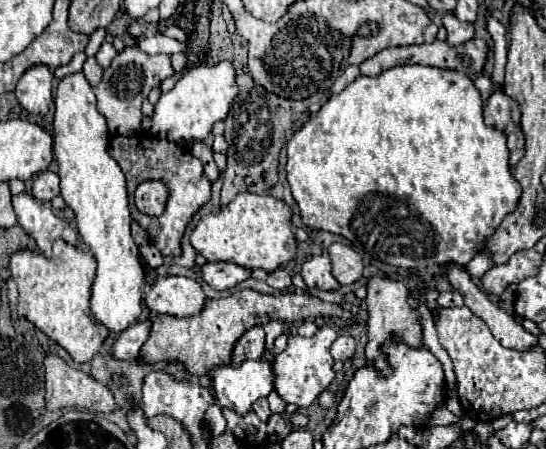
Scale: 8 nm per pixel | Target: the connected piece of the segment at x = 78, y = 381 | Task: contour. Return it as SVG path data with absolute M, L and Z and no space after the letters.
M51 354L45 358L45 386L47 386L47 410L61 410L61 408L87 408L87 410L93 410L93 412L113 412L117 410L117 402L111 394L111 390L97 382L93 376L81 372L81 370L75 370L75 368L69 368L59 356Z

